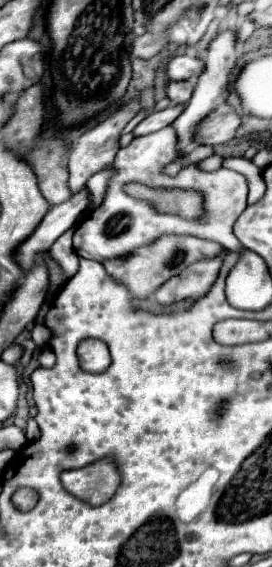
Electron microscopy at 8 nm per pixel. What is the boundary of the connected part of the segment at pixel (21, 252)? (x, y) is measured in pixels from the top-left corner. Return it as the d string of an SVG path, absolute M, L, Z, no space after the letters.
M82 189L74 193L68 201L50 207L46 217L36 227L36 231L16 249L16 263L24 271L28 271L34 265L36 253L48 251L52 243L76 223L78 215L88 209L88 203L90 203L90 193L88 189Z

